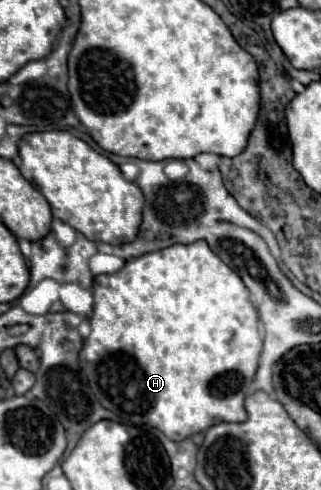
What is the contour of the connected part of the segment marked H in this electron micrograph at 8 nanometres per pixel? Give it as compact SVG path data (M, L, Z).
M196 241L190 245L170 245L162 251L146 253L142 257L128 259L126 265L112 273L112 275L96 275L94 277L94 313L90 317L90 335L84 339L84 345L80 349L80 367L88 377L88 385L100 405L114 415L120 417L120 421L130 423L130 425L150 425L160 429L168 439L172 441L182 441L194 433L200 433L208 429L210 425L222 423L222 421L234 421L240 423L246 419L244 411L244 397L252 385L252 379L258 369L258 359L262 351L262 333L260 333L260 321L256 315L256 309L250 301L250 291L244 287L242 279L226 265L220 261L220 257L208 247L204 241Z

